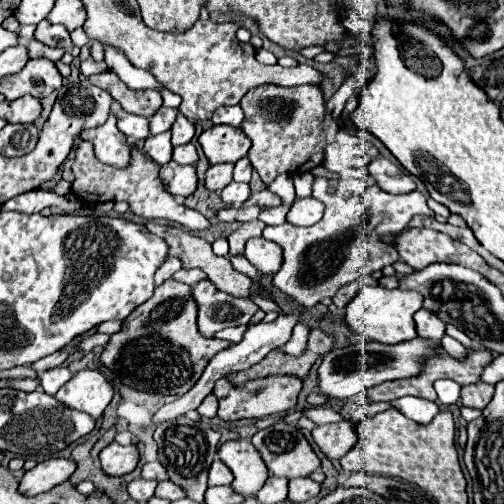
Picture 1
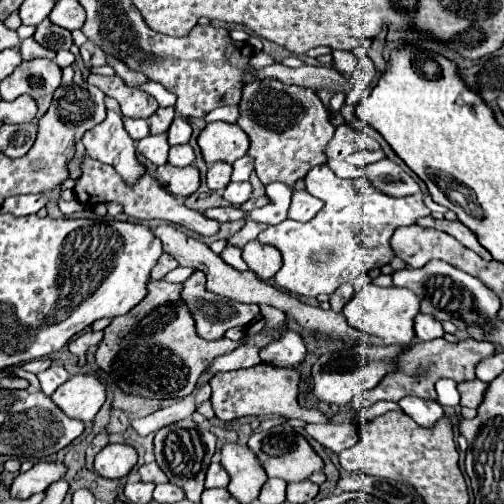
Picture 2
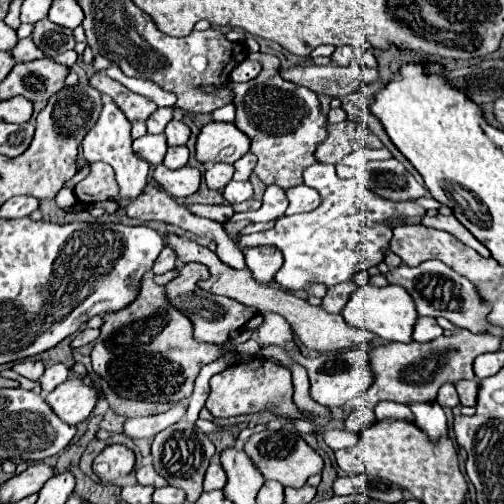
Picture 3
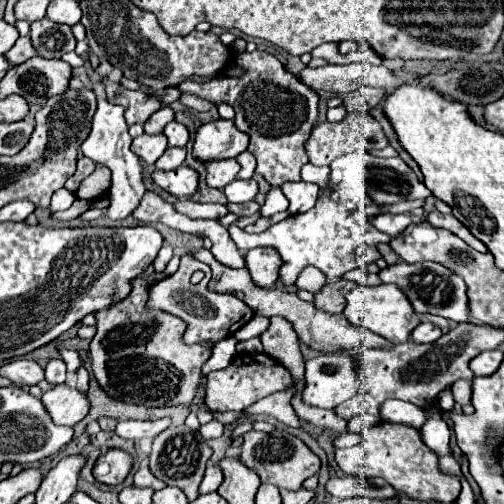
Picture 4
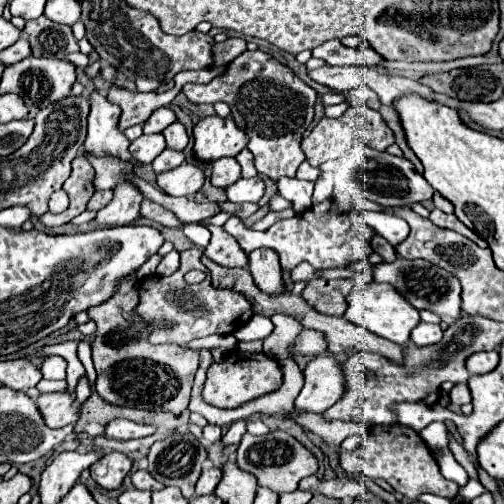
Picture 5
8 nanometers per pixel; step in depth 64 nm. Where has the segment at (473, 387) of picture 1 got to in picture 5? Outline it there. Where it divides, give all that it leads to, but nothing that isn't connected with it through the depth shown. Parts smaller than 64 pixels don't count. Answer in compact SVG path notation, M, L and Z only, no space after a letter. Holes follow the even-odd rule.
M456 384L448 396L450 396L450 404L456 404L456 406L468 404L470 402L470 388L468 388L468 384Z

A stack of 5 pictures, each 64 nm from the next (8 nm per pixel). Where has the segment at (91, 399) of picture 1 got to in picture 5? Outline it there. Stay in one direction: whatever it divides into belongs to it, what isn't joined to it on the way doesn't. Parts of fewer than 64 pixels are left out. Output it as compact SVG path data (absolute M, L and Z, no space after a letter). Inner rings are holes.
M68 390L40 394L36 404L50 428L62 428L66 424L76 424L80 418L80 408L76 406L76 396L70 394Z

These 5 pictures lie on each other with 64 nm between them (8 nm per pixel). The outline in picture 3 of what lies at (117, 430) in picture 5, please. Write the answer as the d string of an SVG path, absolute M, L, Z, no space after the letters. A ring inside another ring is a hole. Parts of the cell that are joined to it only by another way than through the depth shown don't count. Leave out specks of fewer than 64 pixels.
M176 404L170 410L154 414L154 416L130 418L124 424L124 434L130 436L130 438L154 438L164 428L168 428L168 426L176 424L178 420L182 420L184 414L186 414L186 406L184 404Z

